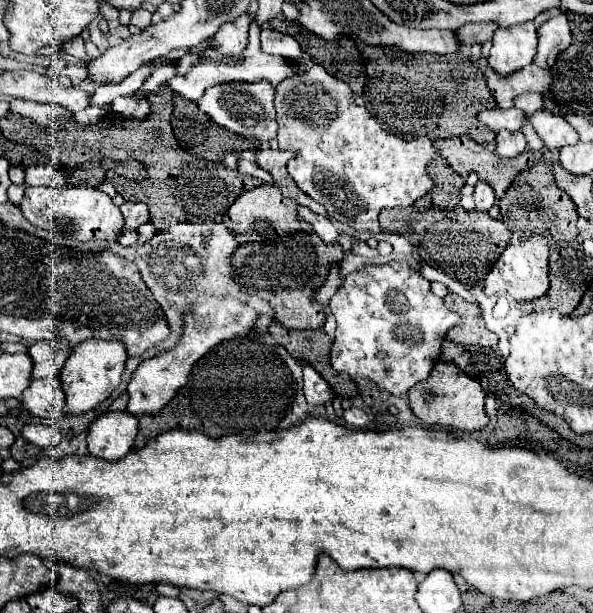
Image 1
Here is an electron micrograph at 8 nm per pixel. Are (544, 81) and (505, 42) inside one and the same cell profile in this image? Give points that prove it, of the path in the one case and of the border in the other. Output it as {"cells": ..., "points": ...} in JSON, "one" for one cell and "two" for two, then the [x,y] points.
{"cells":"two","points":[[485,66],[490,67],[498,76],[506,77],[536,62]]}

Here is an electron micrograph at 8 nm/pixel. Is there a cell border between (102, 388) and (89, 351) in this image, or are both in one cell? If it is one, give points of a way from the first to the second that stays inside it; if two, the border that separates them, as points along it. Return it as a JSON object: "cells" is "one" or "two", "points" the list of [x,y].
{"cells":"one","points":[[101,380]]}

